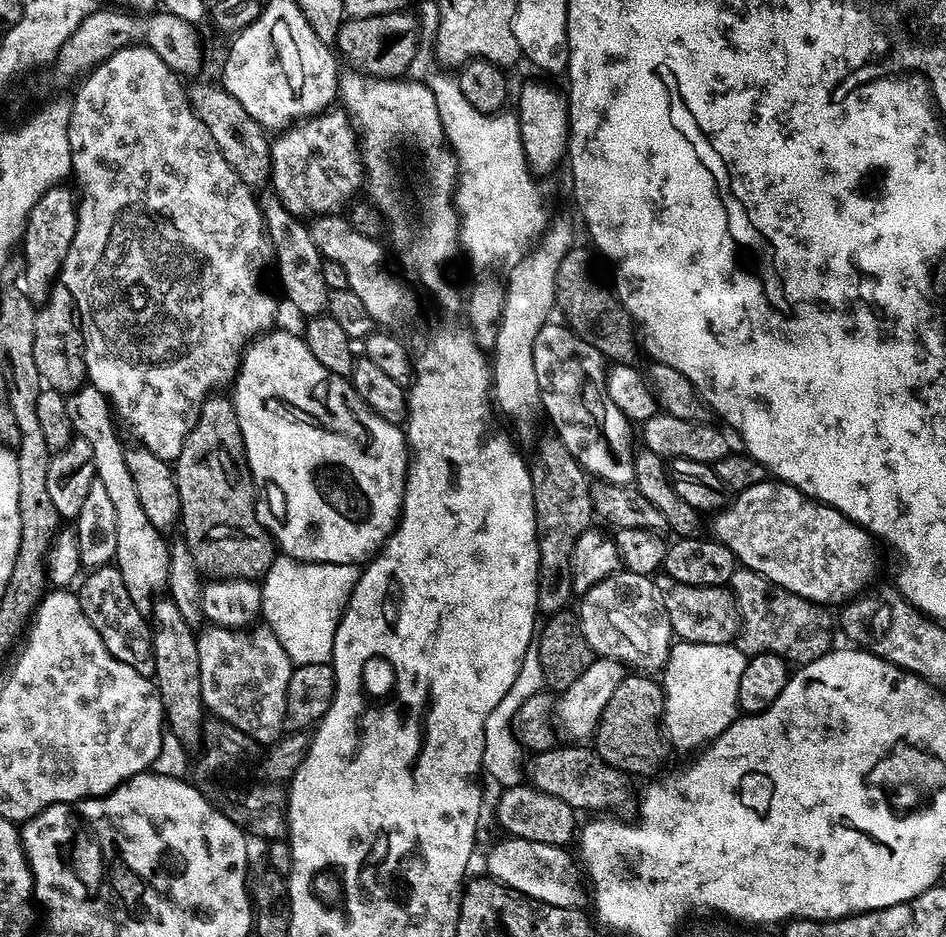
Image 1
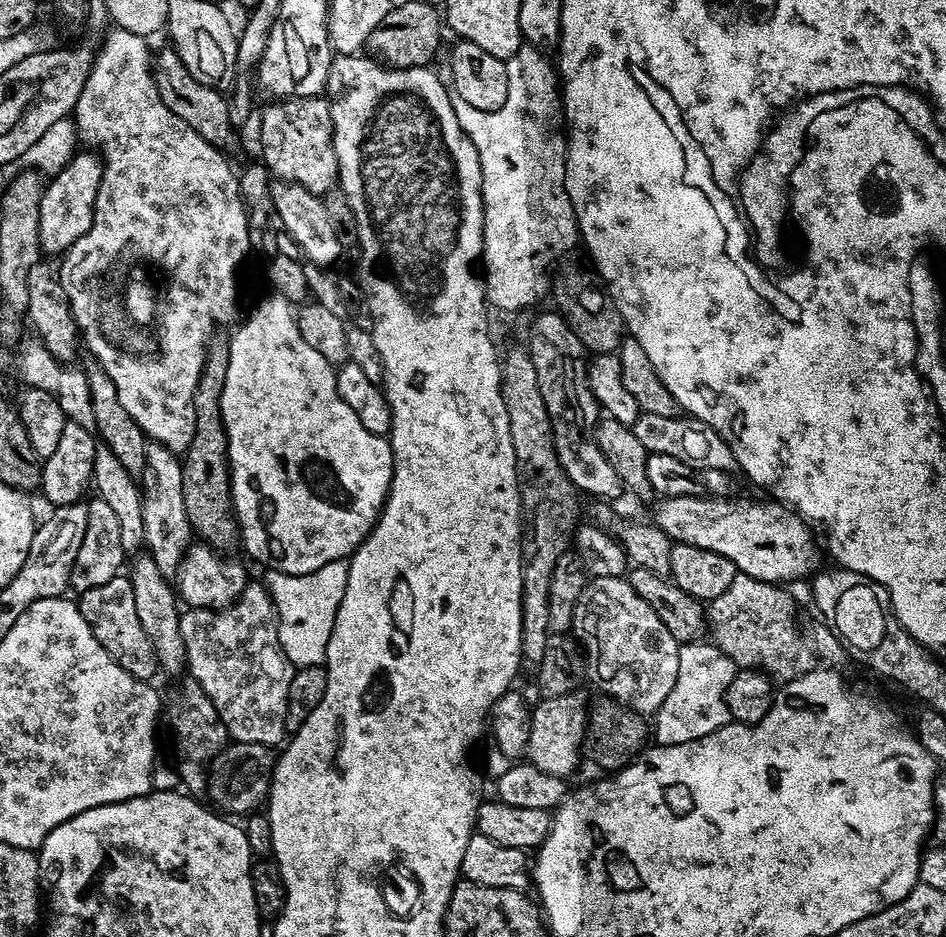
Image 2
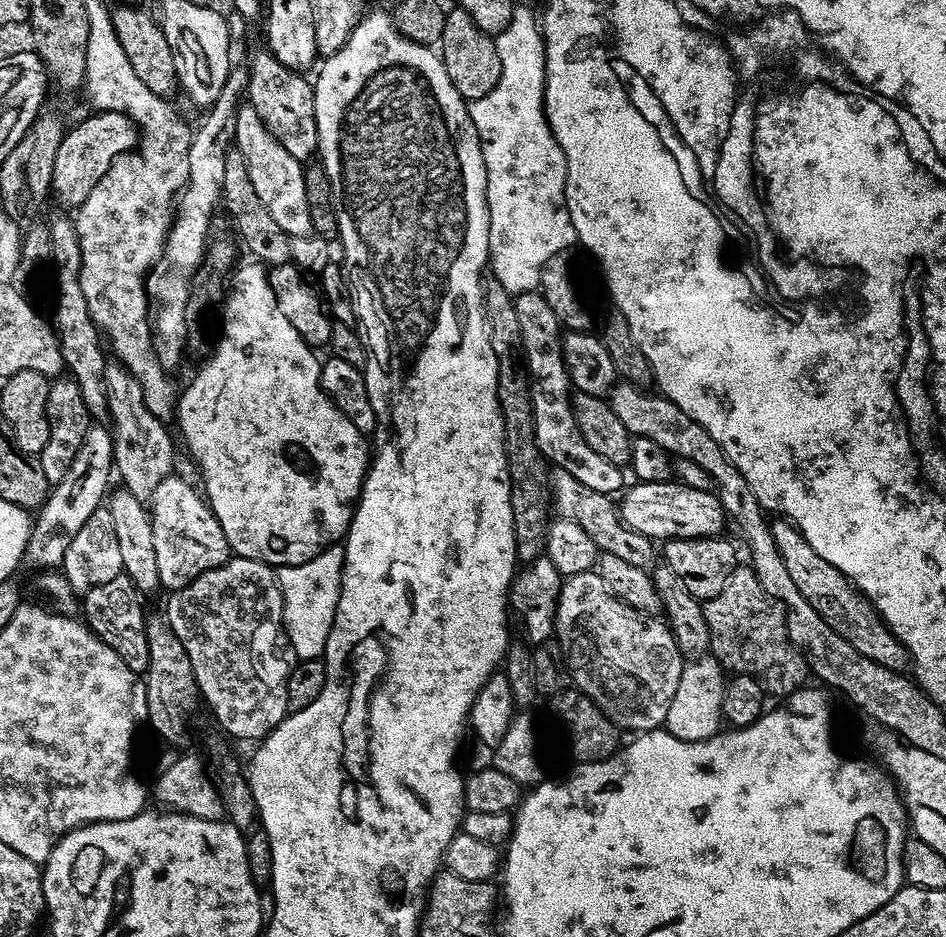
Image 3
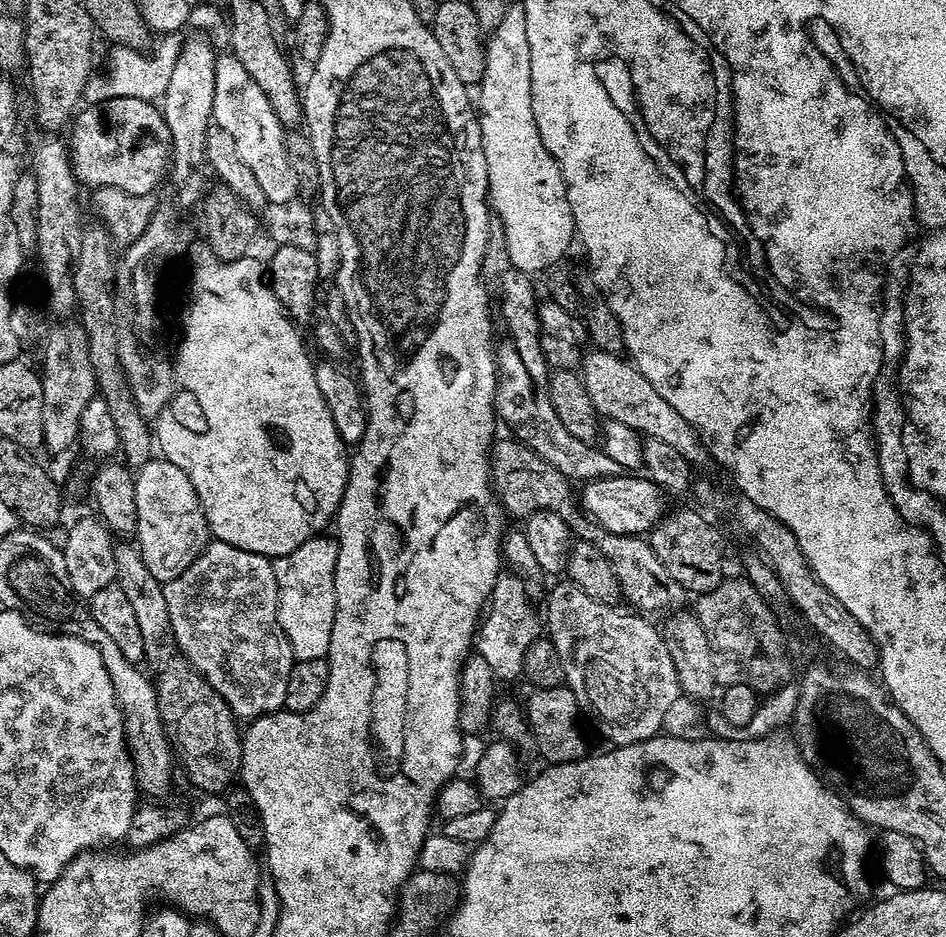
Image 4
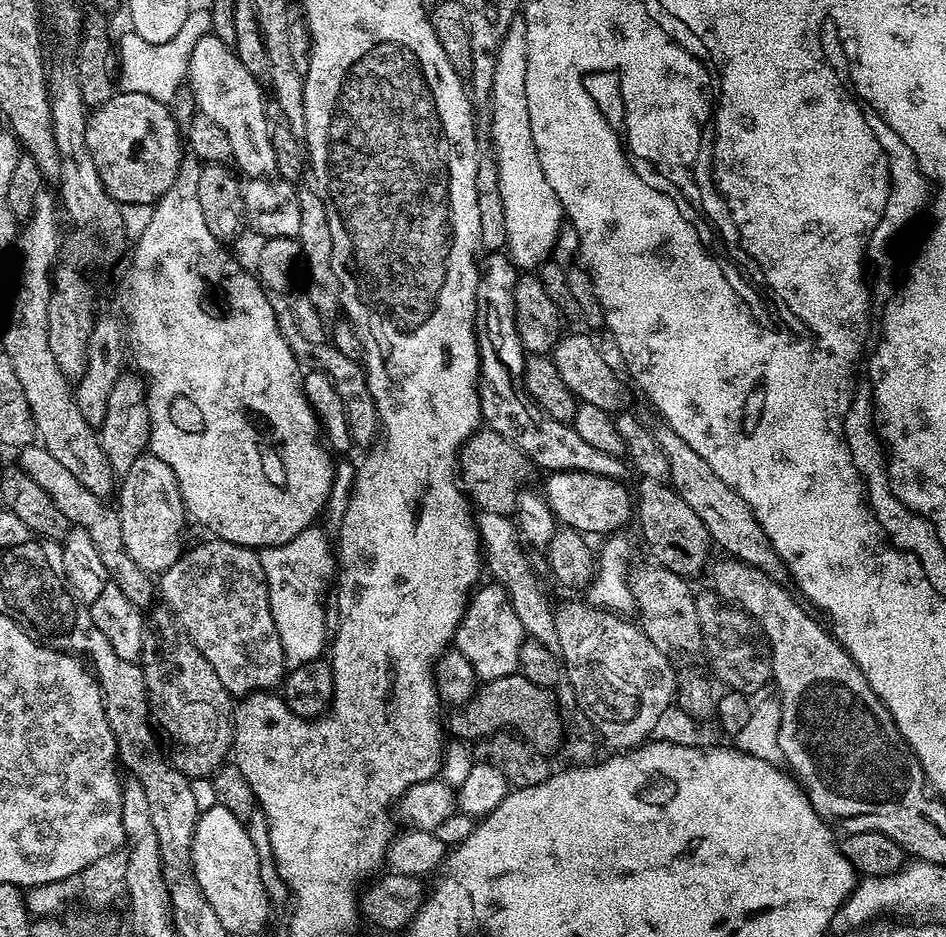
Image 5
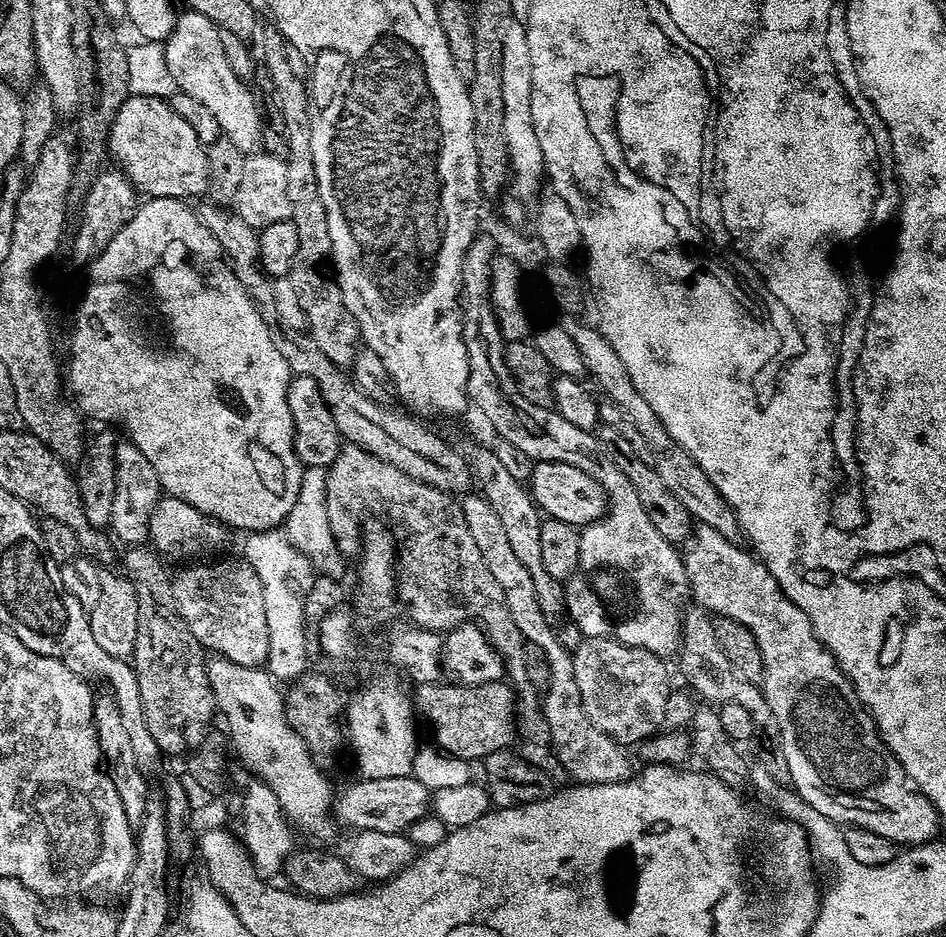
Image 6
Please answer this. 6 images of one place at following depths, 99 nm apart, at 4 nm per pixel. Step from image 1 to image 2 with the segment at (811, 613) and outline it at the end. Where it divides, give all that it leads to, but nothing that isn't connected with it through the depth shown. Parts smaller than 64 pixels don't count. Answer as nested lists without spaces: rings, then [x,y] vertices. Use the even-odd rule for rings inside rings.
[[[738,574],[734,582],[730,582],[730,587],[710,604],[710,626],[716,634],[715,645],[733,660],[737,669],[765,672],[776,682],[798,678],[811,672],[818,664],[809,641],[803,635],[800,637],[800,628],[792,617],[792,600],[782,589],[780,584],[767,584],[765,580]]]

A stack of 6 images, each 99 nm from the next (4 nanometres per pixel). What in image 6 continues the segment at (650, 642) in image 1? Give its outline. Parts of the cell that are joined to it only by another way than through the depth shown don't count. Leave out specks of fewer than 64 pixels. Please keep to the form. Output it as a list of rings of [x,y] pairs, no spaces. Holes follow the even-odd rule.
[[[589,636],[574,649],[572,661],[582,706],[590,722],[611,740],[621,746],[636,746],[664,724],[670,687],[667,663],[661,657],[617,640]]]

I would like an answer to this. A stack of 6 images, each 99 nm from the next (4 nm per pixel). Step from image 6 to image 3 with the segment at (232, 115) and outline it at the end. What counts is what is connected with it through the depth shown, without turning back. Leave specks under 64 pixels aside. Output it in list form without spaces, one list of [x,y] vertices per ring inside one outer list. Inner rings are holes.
[[[242,106],[237,111],[234,148],[246,158],[246,170],[250,170],[250,182],[254,182],[254,191],[282,230],[289,237],[309,235],[313,231],[314,221],[310,214],[310,202],[306,202],[305,165],[296,160],[294,154],[286,151],[286,146],[282,146],[274,134],[270,134],[258,116],[258,110],[251,106]]]

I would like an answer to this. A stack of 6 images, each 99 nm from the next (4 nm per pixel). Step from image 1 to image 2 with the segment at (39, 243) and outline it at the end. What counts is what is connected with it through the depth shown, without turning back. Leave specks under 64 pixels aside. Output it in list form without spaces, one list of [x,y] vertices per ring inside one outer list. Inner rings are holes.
[[[80,150],[73,155],[71,162],[62,171],[55,173],[45,183],[38,210],[38,234],[41,249],[45,253],[67,252],[70,245],[78,242],[78,238],[86,234],[86,230],[90,230],[94,222],[94,206],[103,169],[101,157],[95,151]]]

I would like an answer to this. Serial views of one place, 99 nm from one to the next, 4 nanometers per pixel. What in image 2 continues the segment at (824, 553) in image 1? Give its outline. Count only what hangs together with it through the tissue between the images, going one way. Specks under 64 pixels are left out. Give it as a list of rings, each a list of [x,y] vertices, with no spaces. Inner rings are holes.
[[[699,496],[663,497],[656,508],[654,523],[669,540],[677,544],[693,544],[702,550],[714,550],[734,562],[737,573],[765,580],[767,584],[780,584],[784,580],[800,580],[811,577],[817,571],[820,552],[812,537],[809,521],[786,504],[764,500],[740,500],[741,498],[701,498]]]

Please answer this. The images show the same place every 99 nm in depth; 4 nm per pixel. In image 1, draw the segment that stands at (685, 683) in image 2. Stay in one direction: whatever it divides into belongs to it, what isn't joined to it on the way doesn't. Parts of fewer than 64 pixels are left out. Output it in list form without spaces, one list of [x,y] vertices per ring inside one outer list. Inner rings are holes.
[[[675,641],[662,672],[664,713],[662,730],[673,746],[699,749],[719,737],[739,719],[738,685],[747,664],[747,653],[735,643]]]

